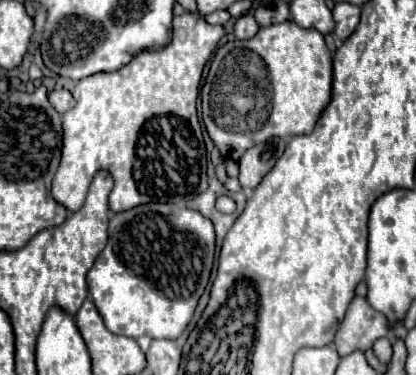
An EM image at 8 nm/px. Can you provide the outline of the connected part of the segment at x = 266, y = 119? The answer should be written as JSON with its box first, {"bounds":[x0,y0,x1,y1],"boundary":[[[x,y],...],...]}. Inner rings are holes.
{"bounds":[201,21,333,161],"boundary":[[[293,21],[261,27],[259,33],[247,41],[233,41],[223,45],[215,53],[213,69],[213,73],[209,69],[201,89],[203,123],[211,141],[217,145],[225,159],[237,161],[249,147],[269,137],[295,137],[311,133],[313,125],[319,121],[323,109],[331,101],[333,67],[325,39],[319,31],[301,29]]]}

